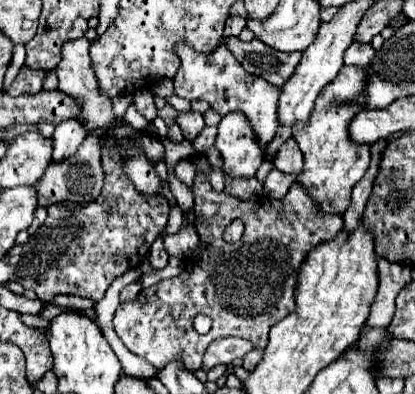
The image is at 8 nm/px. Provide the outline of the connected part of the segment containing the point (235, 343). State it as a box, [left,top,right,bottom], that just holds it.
[203,338,253,370]

